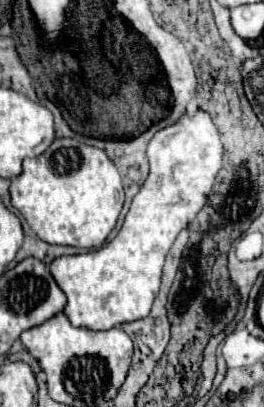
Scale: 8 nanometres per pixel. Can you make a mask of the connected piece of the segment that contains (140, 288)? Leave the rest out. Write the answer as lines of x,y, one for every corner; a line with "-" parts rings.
202,108
196,110
196,114
192,116
184,114
182,118
178,118
178,122
154,134
154,138
148,144
150,174
142,184
140,192
134,196
124,226
116,234
116,238
98,250
90,250
76,256
60,256
50,264
50,272
56,284
62,288
62,292
68,298
64,314
68,316
72,326
88,328
88,330
110,330
124,322
134,322
150,314
152,302
158,296
164,258
170,246
174,244
176,236
180,234
180,230
186,228
196,218
196,214
204,208
214,178
222,168
222,152
224,148
220,142
220,134
210,114

